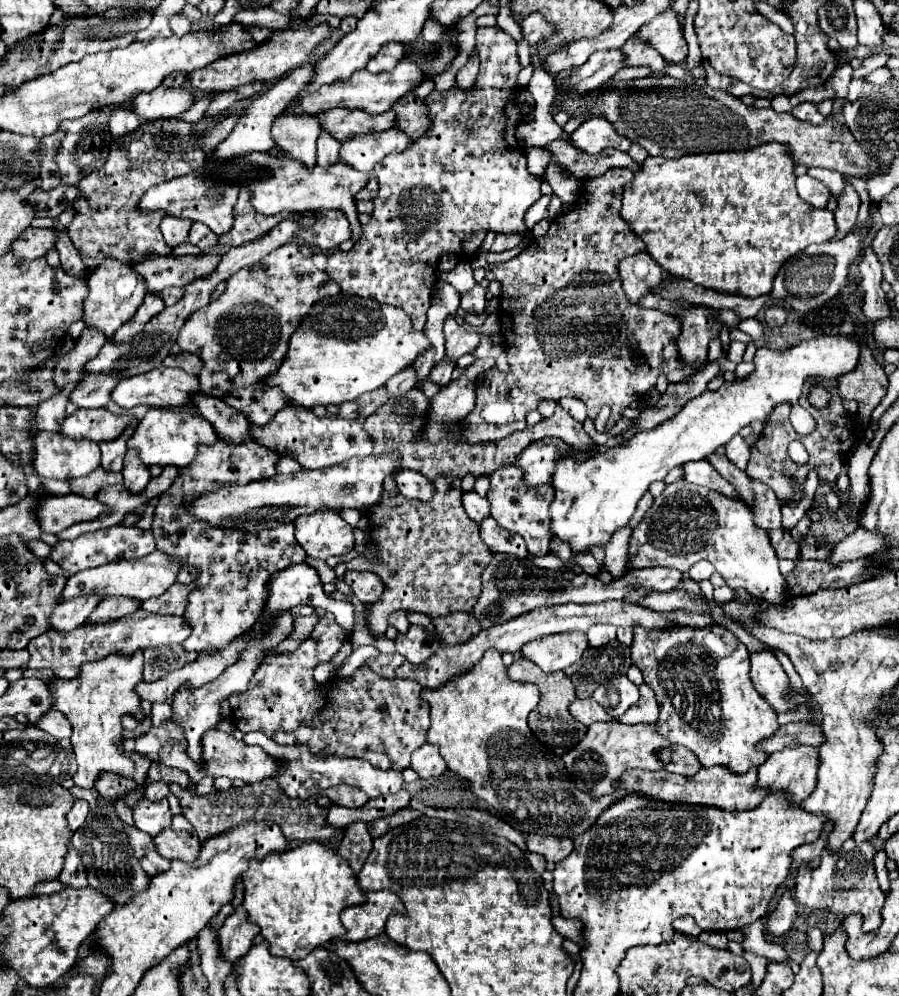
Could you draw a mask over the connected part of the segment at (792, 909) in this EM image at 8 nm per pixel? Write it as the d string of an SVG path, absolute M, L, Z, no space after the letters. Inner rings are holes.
M786 890L782 896L780 896L780 904L776 906L776 910L770 914L768 922L766 922L766 928L774 934L774 936L780 936L784 934L786 930L790 930L792 922L798 918L798 906L790 894L790 890Z

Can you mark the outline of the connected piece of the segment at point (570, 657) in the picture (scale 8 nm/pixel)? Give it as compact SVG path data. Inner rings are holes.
M556 634L552 638L540 638L536 642L524 644L520 654L526 660L534 662L542 672L550 674L556 670L564 670L580 660L586 648L588 642L584 634Z

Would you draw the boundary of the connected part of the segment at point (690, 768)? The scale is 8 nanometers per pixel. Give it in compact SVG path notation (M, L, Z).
M674 746L672 754L668 754L666 760L668 760L668 764L664 766L664 770L682 774L682 776L694 776L702 768L696 754L692 754L692 750L682 748L682 746Z

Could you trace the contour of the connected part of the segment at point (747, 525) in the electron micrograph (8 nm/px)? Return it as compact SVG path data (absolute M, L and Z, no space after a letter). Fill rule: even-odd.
M664 490L632 532L628 566L664 566L688 572L698 560L708 560L730 588L746 588L752 596L772 606L780 606L780 602L788 600L786 580L780 574L778 556L768 532L756 526L752 508L744 500L728 498L718 492L708 492L704 498L666 496Z

